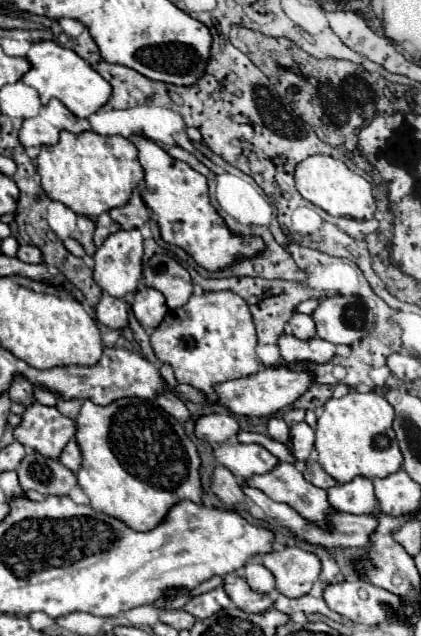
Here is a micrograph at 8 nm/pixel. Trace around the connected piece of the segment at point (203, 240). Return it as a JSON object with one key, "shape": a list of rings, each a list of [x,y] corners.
{"shape":[[[130,135],[128,139],[136,145],[140,153],[140,163],[146,171],[146,183],[148,183],[148,189],[142,193],[142,197],[148,209],[156,215],[164,241],[174,243],[184,251],[188,251],[208,271],[224,269],[236,257],[256,255],[264,247],[260,237],[238,237],[230,233],[224,219],[210,205],[208,183],[204,175],[194,171],[184,161],[172,159],[164,149],[160,149],[154,141],[148,141],[142,135]]]}

